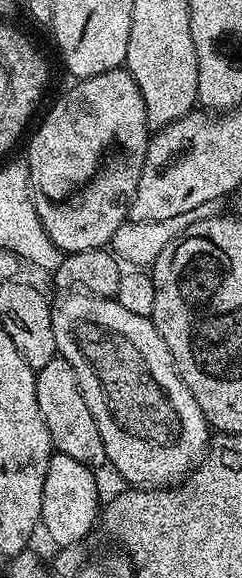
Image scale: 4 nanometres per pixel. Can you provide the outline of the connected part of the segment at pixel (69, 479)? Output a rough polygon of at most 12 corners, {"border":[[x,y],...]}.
{"border":[[56,452],[40,524],[56,546],[97,527],[97,473]]}

